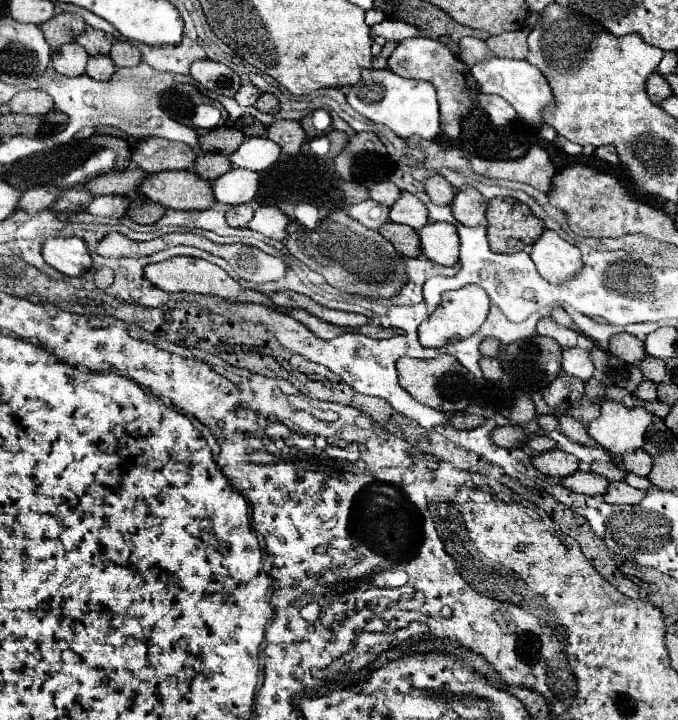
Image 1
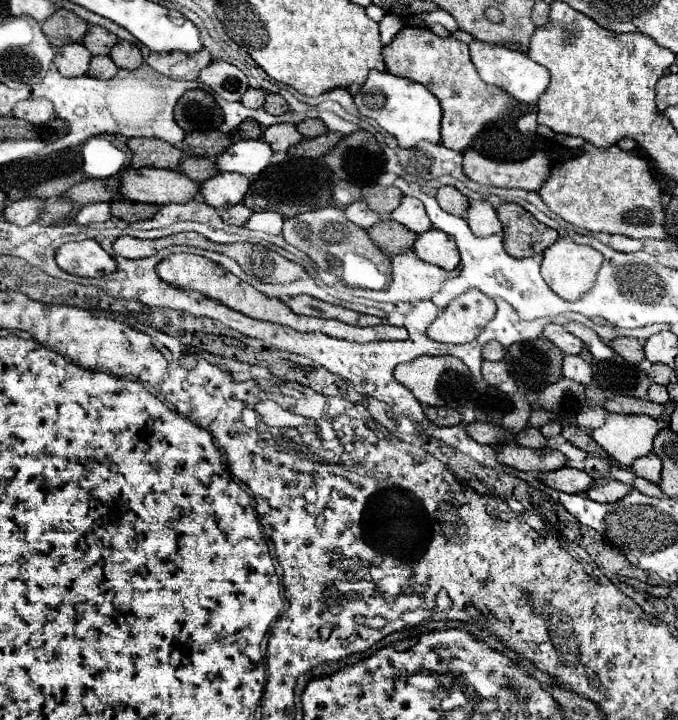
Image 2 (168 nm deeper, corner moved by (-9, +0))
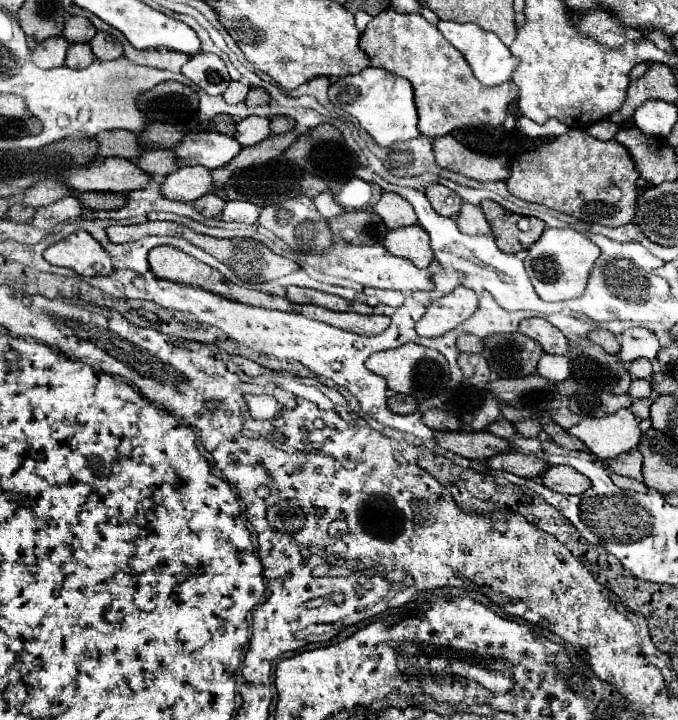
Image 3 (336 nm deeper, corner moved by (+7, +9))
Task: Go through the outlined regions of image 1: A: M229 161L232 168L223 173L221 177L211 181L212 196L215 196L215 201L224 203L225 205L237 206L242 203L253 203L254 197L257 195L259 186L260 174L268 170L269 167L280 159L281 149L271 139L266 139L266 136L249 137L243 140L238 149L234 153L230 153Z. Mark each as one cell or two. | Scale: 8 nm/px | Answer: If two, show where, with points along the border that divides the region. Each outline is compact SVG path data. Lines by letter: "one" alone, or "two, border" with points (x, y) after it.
A: two, border (232, 168), (246, 168), (254, 170), (259, 174)

